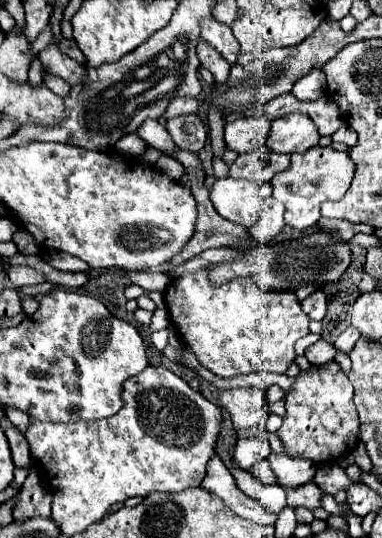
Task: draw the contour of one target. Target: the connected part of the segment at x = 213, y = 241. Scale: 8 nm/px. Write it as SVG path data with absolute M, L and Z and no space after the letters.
M174 150L170 156L176 158L176 160L186 168L186 172L190 174L192 194L194 194L194 198L196 198L196 202L198 202L198 220L196 220L196 232L194 232L190 244L186 244L184 250L170 260L170 264L168 264L166 270L168 270L168 272L174 270L176 266L184 264L188 258L192 258L192 256L196 256L196 254L200 254L200 252L204 252L204 250L208 250L208 248L222 248L222 246L232 246L232 248L238 248L238 246L240 246L240 248L242 248L242 246L246 246L246 240L250 238L250 232L248 232L244 226L240 226L240 224L234 226L232 222L226 222L226 220L214 210L214 206L212 206L212 202L210 202L210 198L208 198L208 188L204 186L204 178L206 178L206 176L200 174L200 158L198 158L198 154L184 152L184 150Z

